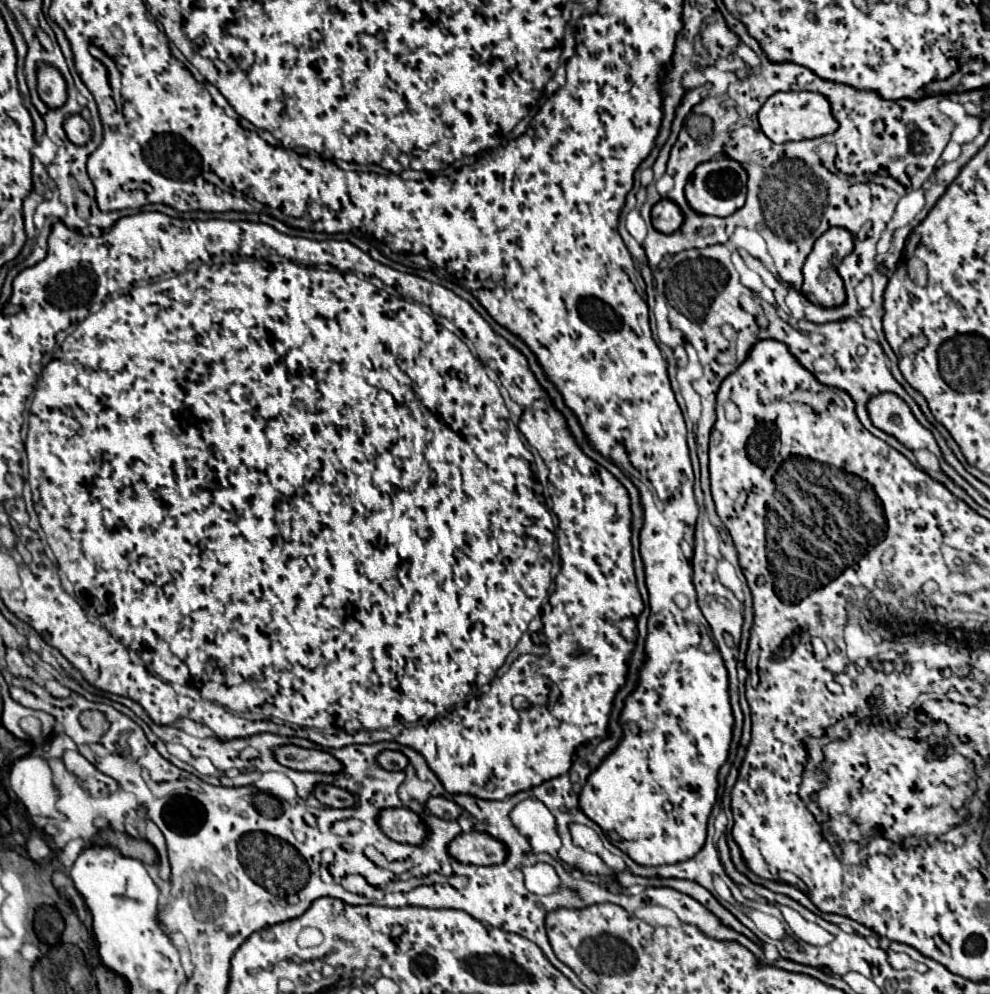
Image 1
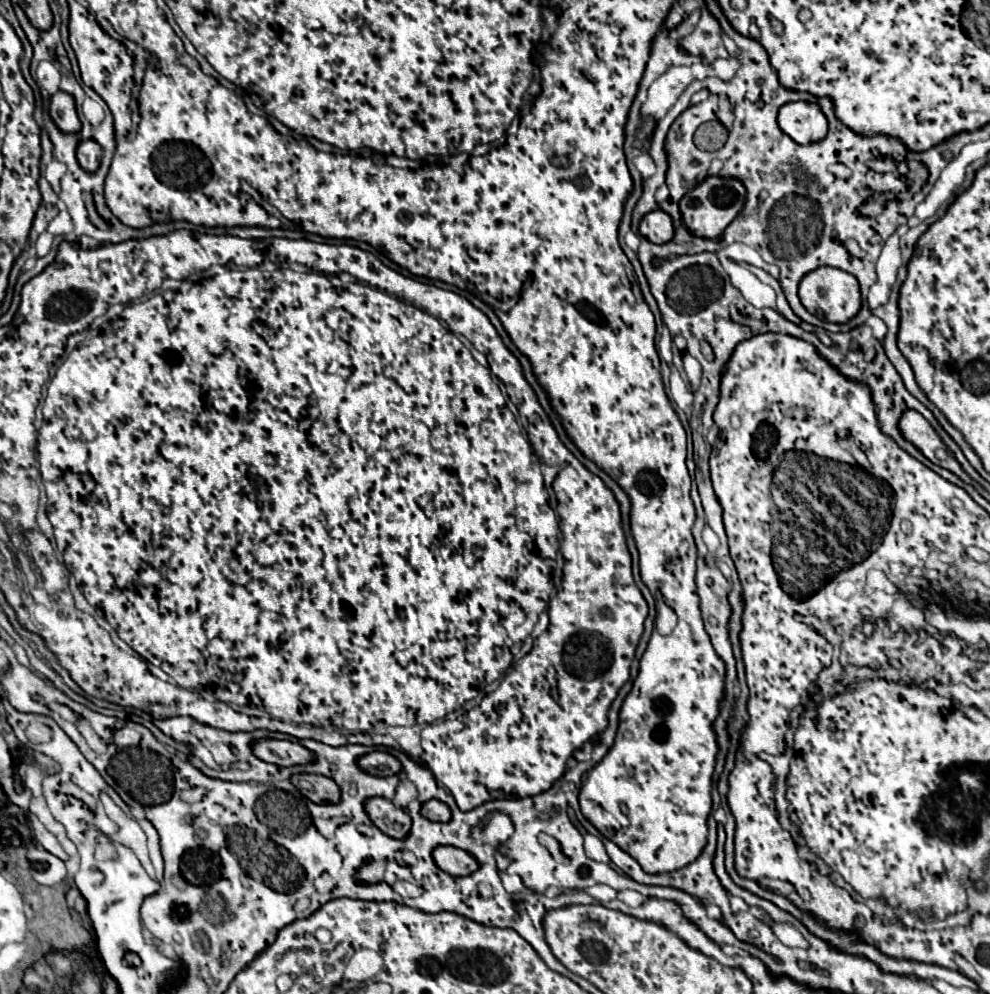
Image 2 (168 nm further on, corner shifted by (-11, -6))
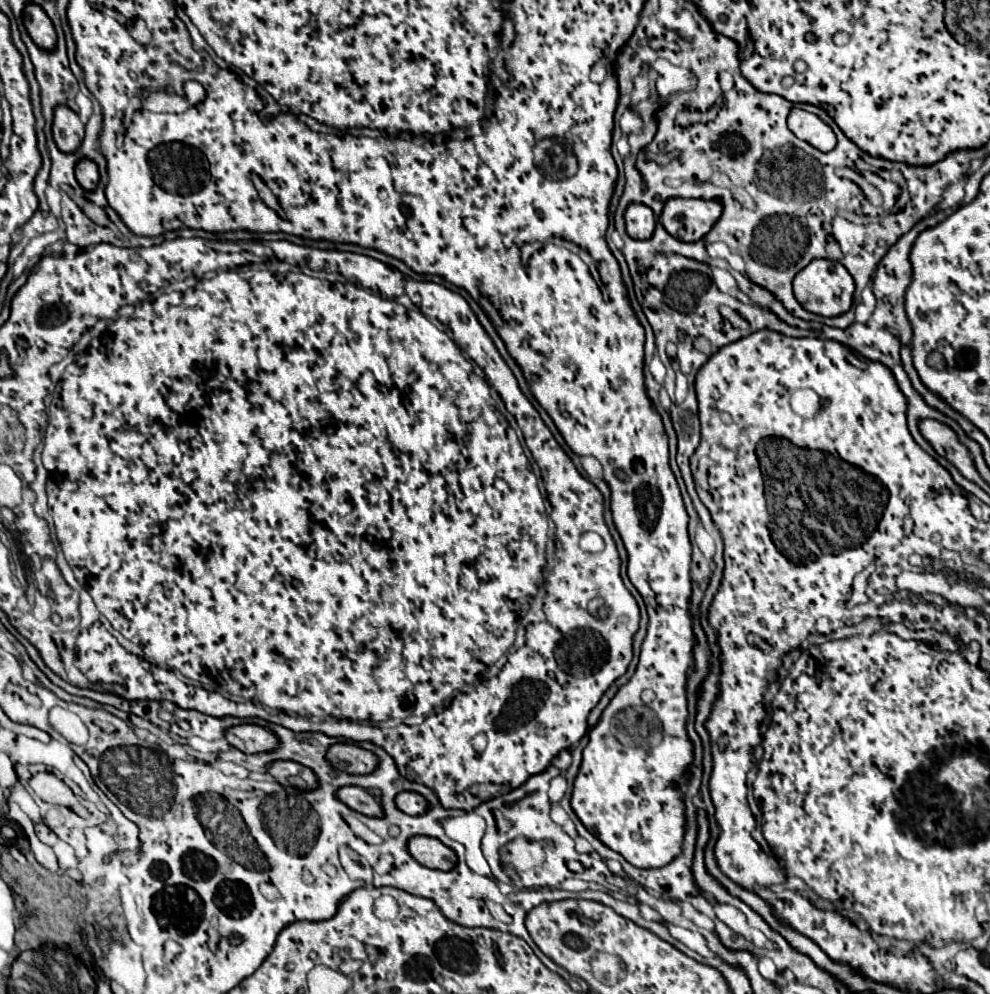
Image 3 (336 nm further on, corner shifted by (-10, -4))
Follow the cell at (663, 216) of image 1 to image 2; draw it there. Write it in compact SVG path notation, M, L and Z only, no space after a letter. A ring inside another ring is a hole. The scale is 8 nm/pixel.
M654 209L650 213L646 213L640 221L638 227L640 235L652 243L668 243L674 237L674 225L668 213L664 213L662 209Z

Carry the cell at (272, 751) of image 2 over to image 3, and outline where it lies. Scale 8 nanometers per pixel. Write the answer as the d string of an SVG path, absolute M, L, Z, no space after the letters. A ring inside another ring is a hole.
M239 725L239 727L231 727L225 731L225 739L229 745L237 747L239 751L247 753L247 755L255 755L255 753L267 753L279 747L279 739L257 725Z

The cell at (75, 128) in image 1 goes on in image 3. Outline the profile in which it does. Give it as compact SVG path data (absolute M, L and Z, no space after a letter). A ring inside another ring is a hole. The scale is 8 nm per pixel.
M81 157L79 163L75 165L75 177L81 183L83 189L93 191L97 187L99 181L99 171L97 171L97 163L91 161L89 157Z

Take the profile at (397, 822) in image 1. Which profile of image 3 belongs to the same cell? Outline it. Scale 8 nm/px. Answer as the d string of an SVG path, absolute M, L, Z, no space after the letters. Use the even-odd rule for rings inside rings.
M343 787L337 791L337 797L353 811L359 811L367 817L383 817L381 801L367 793L363 787Z

